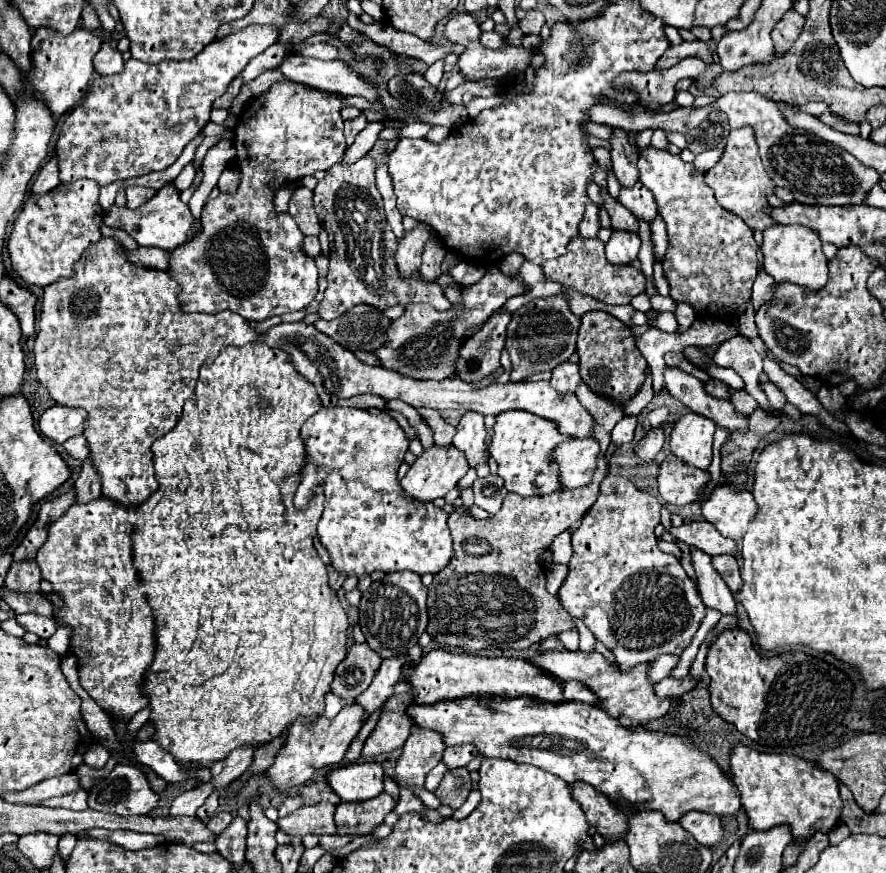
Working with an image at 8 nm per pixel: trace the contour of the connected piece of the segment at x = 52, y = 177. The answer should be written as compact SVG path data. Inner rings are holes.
M51 159L49 163L45 163L41 167L41 173L37 175L33 187L31 187L31 193L33 195L45 195L49 193L51 189L55 189L59 185L59 177L57 177L57 159Z

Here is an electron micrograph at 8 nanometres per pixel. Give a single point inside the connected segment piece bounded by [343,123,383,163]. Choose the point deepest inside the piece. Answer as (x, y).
(366, 140)

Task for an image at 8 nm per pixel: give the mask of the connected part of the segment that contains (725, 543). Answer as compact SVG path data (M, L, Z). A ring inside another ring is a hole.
M693 521L683 523L681 527L671 527L669 533L677 541L685 541L687 545L701 549L709 555L735 555L739 551L737 543L733 539L723 537L709 521Z

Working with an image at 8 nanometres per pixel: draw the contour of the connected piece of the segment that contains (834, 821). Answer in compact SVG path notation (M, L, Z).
M737 745L731 755L731 771L733 783L741 793L743 809L749 817L749 827L755 831L789 825L793 843L799 845L817 831L829 833L841 823L843 803L839 797L839 781L835 781L829 771L823 771L797 755L769 755Z

